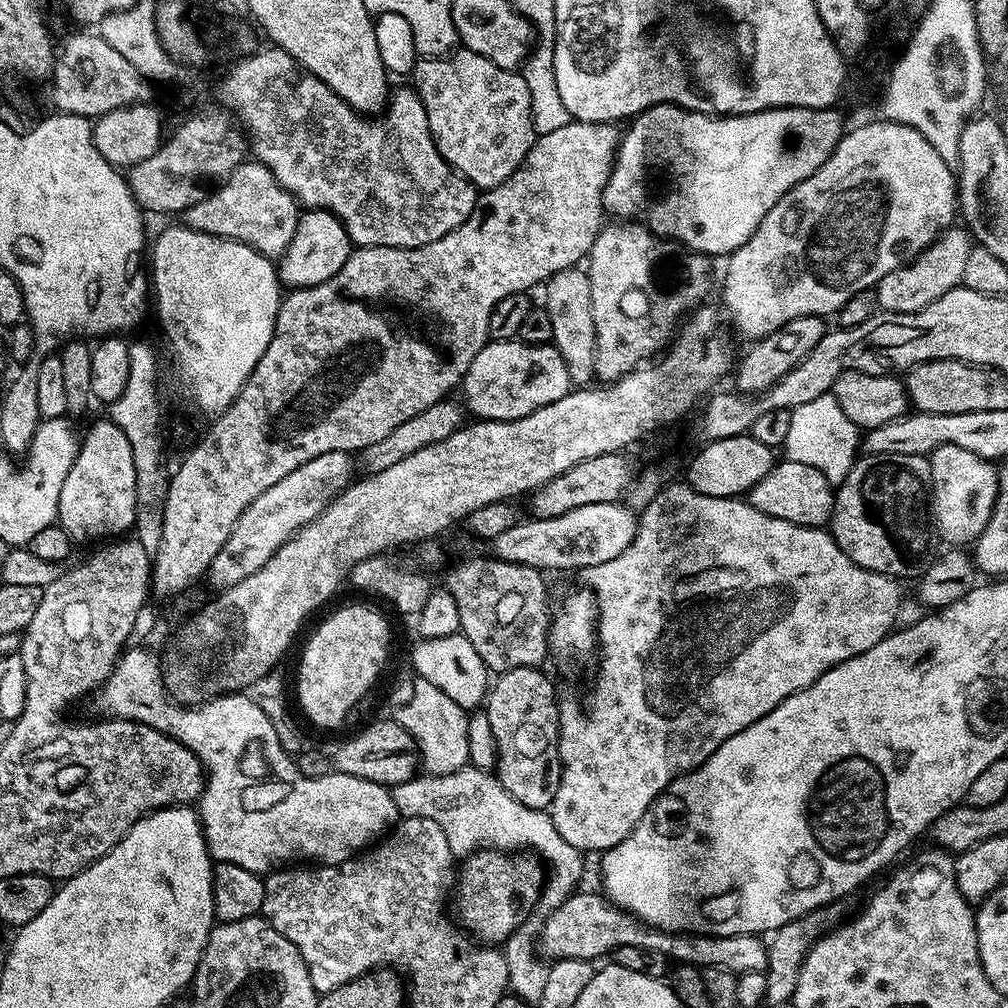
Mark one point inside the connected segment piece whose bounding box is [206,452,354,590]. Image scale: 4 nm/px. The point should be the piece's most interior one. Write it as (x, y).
(273, 517)

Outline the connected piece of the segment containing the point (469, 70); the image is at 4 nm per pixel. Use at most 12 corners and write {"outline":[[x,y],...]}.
{"outline":[[461,47],[414,91],[442,158],[477,190],[536,141],[519,71]]}

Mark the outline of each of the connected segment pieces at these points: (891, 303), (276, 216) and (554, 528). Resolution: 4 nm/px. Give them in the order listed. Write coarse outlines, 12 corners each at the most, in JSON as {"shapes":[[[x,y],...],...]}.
{"shapes":[[[941,232],[874,291],[883,311],[917,312],[961,287],[974,240]],[[255,158],[183,223],[283,256],[301,209]],[[598,502],[521,519],[491,555],[579,573],[618,558],[637,513]]]}

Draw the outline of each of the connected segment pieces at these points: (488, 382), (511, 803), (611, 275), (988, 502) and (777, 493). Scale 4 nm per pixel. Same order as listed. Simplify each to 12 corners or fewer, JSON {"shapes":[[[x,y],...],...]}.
{"shapes":[[[485,344],[467,411],[517,420],[570,390],[552,344]],[[464,765],[391,787],[397,813],[437,822],[453,855],[530,847],[539,907],[577,888],[585,855],[549,811]],[[608,223],[586,257],[595,379],[655,357],[712,288],[643,223]],[[962,446],[930,454],[930,512],[948,546],[986,530],[1000,473]],[[787,458],[747,492],[762,514],[819,528],[834,485]]]}

